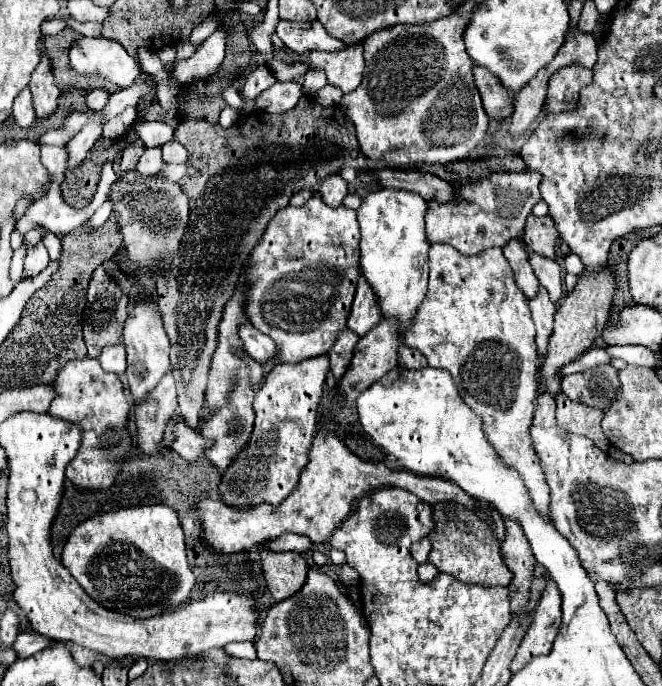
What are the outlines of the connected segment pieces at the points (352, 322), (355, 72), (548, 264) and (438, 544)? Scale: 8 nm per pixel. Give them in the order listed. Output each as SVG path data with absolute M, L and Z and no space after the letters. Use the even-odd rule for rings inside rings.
M363 276L359 280L357 286L357 294L353 300L353 308L347 320L347 328L351 332L355 332L357 336L365 336L371 328L375 328L375 324L381 320L381 312L377 308L377 300L373 296L373 290L369 288L369 284L365 284Z
M362 44L347 46L347 48L328 52L312 51L309 54L309 68L319 68L327 74L331 86L343 90L343 94L353 92L361 80L365 69Z
M529 250L529 264L539 280L539 284L549 292L551 300L561 300L561 268L555 260L549 260L541 254L535 254Z
M437 504L435 508L435 530L429 534L433 544L429 562L435 564L441 572L455 576L457 580L465 580L467 584L481 586L509 586L513 572L505 566L499 544L493 540L493 532L489 532L487 522L477 518L475 512L469 512L461 504Z

